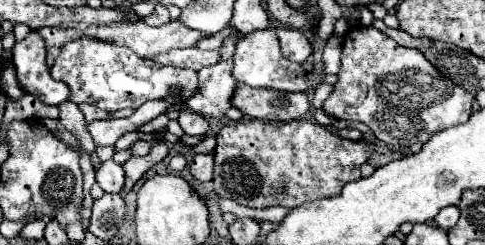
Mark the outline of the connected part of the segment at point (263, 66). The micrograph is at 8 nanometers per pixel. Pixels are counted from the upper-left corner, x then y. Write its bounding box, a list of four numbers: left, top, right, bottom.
[233,27,307,91]

